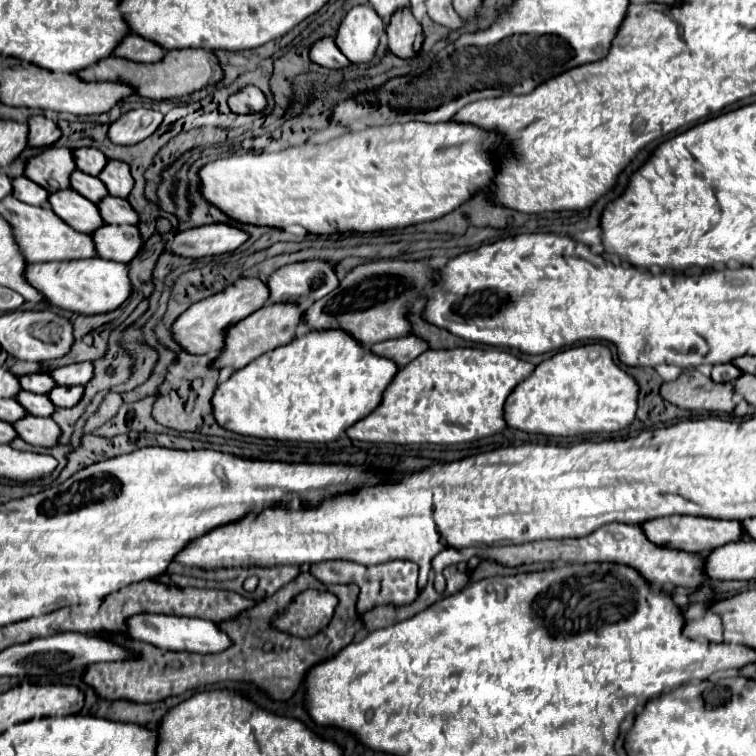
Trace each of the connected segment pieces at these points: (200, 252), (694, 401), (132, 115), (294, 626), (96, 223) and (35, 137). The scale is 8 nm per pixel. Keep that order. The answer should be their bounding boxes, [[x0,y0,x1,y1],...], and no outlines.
[[166,222,250,258],[660,368,734,412],[108,110,162,144],[272,590,338,638],[48,190,104,234],[28,116,60,148]]

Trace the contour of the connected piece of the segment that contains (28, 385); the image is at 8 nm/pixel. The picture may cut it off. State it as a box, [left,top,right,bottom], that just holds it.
[20,372,58,396]

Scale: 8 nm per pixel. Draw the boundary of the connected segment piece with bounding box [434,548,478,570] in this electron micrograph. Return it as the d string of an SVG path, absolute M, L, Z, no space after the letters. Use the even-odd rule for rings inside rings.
M446 548L446 550L442 550L442 552L436 556L434 568L438 566L438 570L442 570L444 566L458 564L458 562L466 562L466 560L470 560L474 554L478 554L478 548L462 548L462 550Z

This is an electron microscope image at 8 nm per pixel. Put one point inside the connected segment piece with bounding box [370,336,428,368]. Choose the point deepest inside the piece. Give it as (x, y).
(402, 350)

